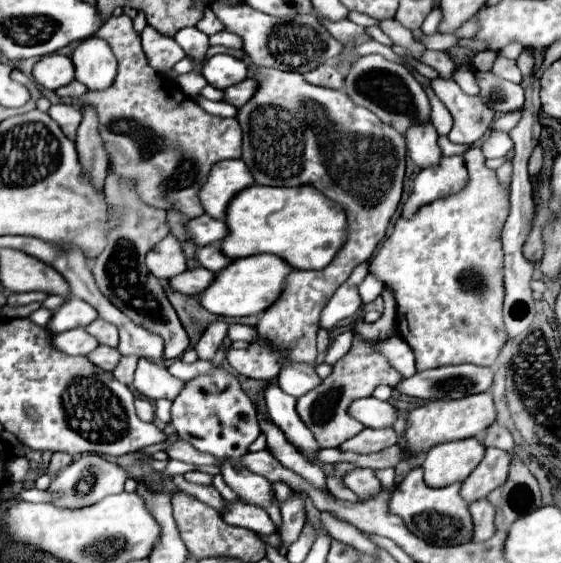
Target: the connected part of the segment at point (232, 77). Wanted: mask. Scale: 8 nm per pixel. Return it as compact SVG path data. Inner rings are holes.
M213 55L203 65L203 77L215 89L227 89L247 77L247 65L233 55Z

